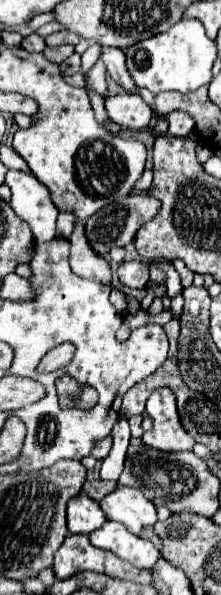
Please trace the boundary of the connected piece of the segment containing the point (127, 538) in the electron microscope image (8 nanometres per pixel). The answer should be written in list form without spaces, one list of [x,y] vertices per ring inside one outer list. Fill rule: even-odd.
[[[107,520],[99,530],[89,536],[89,540],[93,546],[101,550],[111,550],[119,558],[143,570],[151,570],[157,562],[157,550],[149,540],[131,534],[123,524],[113,520]]]

